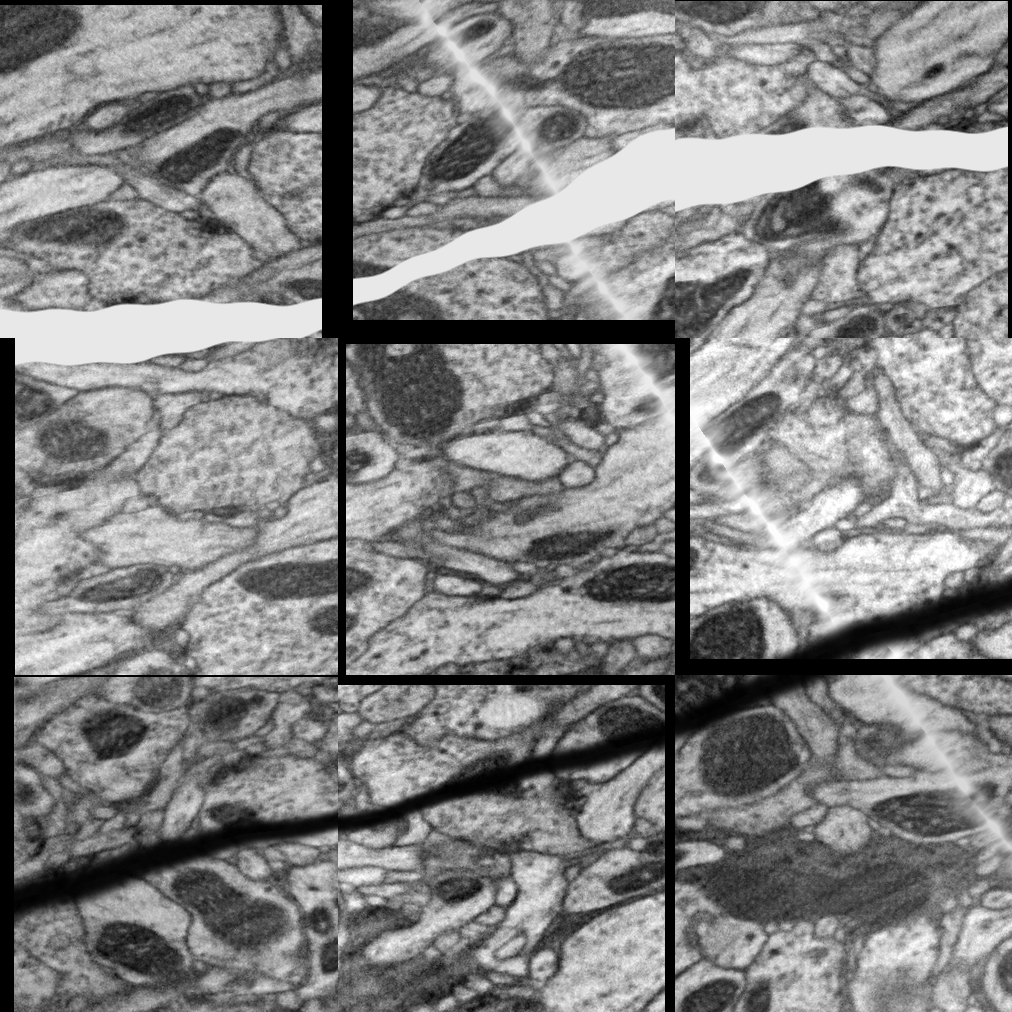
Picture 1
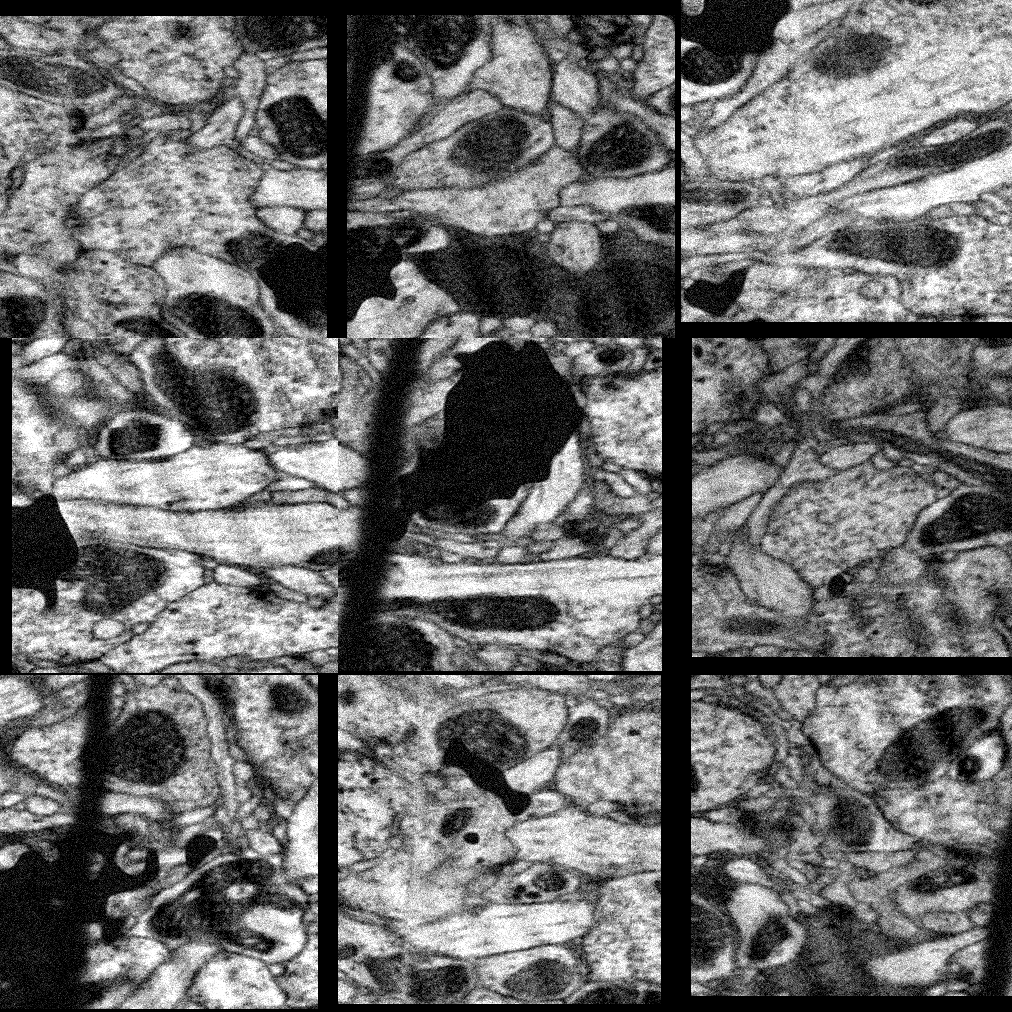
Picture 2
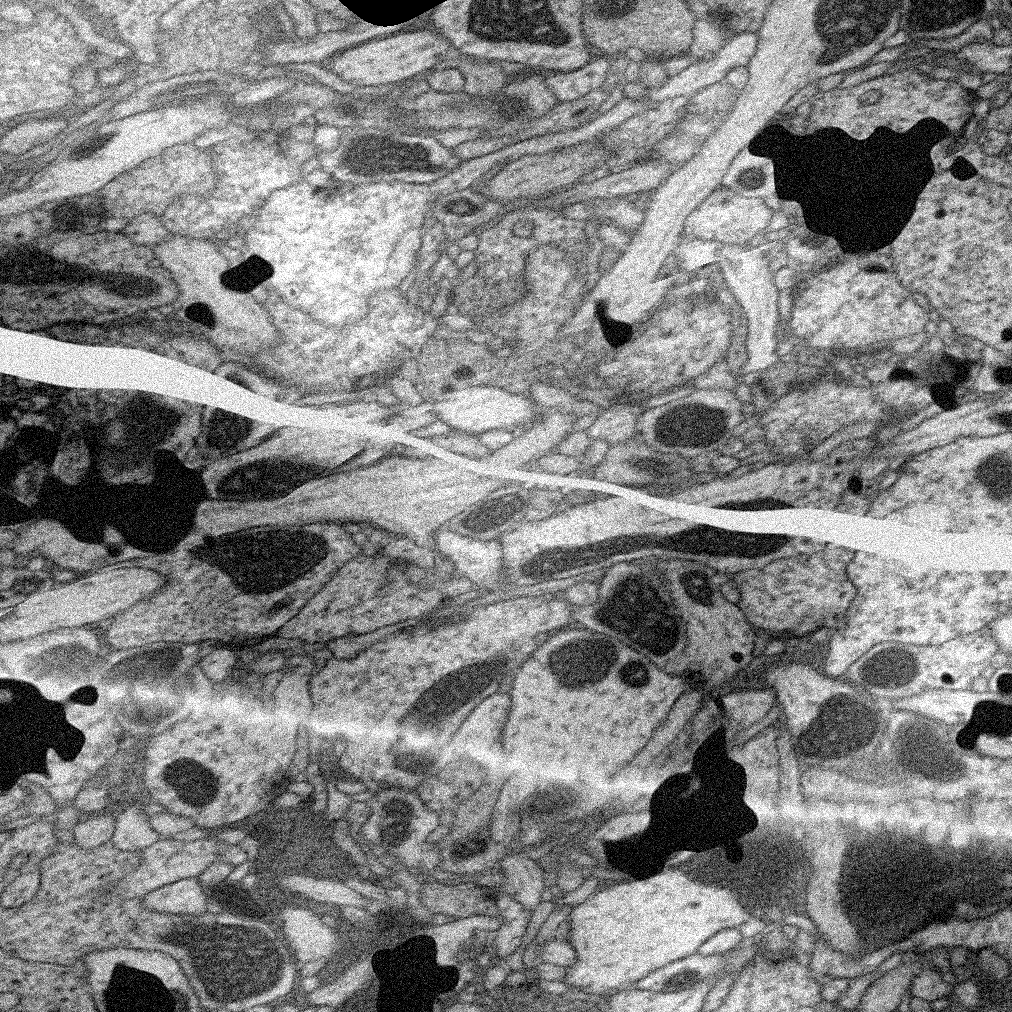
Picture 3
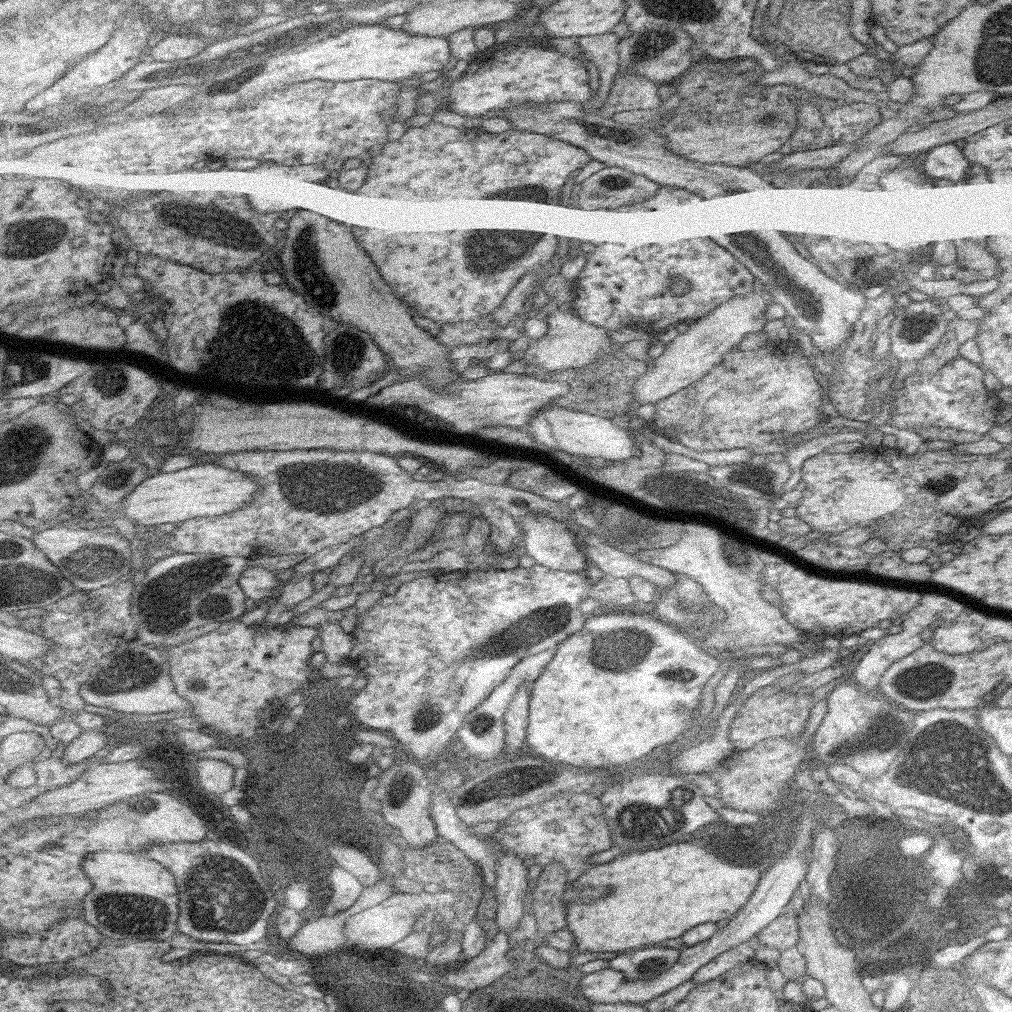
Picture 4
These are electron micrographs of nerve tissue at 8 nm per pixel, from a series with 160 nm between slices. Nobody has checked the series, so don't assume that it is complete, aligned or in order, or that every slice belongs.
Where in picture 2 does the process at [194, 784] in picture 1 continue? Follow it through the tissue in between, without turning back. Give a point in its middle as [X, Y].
[221, 130]

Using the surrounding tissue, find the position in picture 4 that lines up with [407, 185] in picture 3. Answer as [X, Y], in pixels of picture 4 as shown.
[550, 145]

